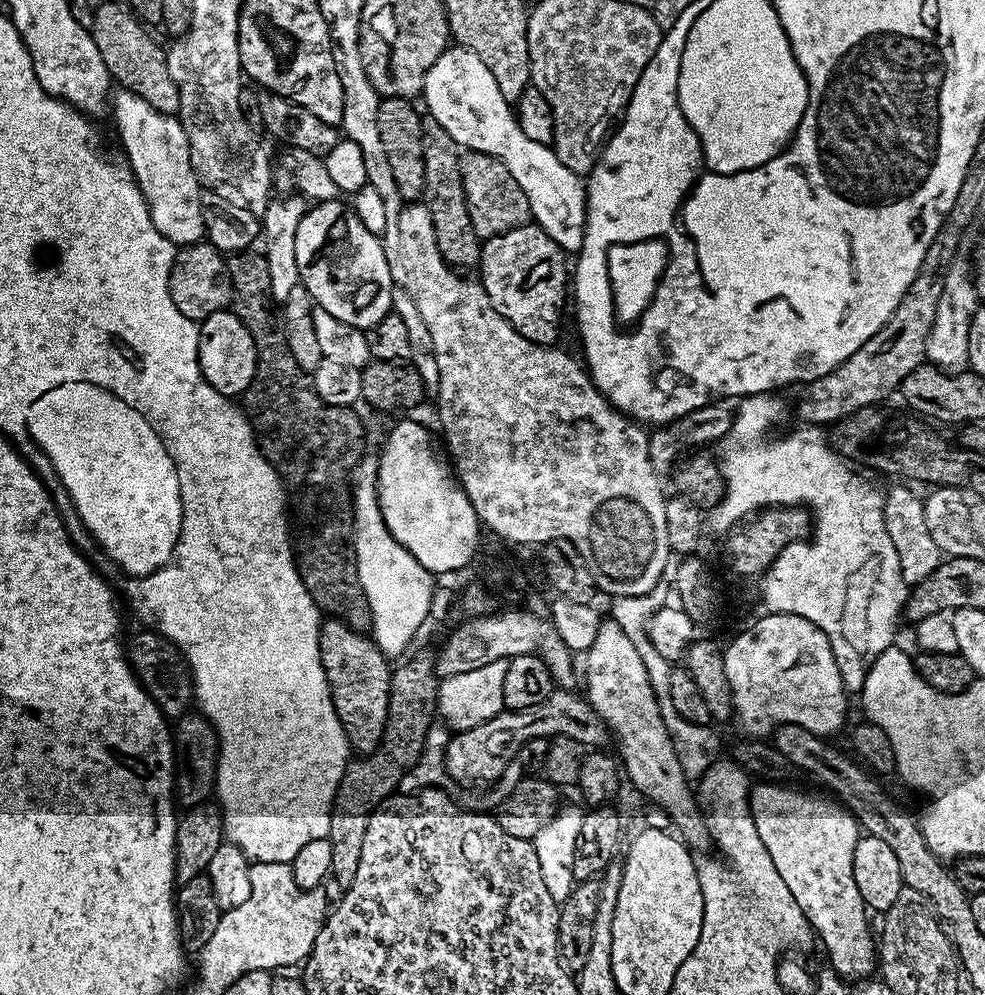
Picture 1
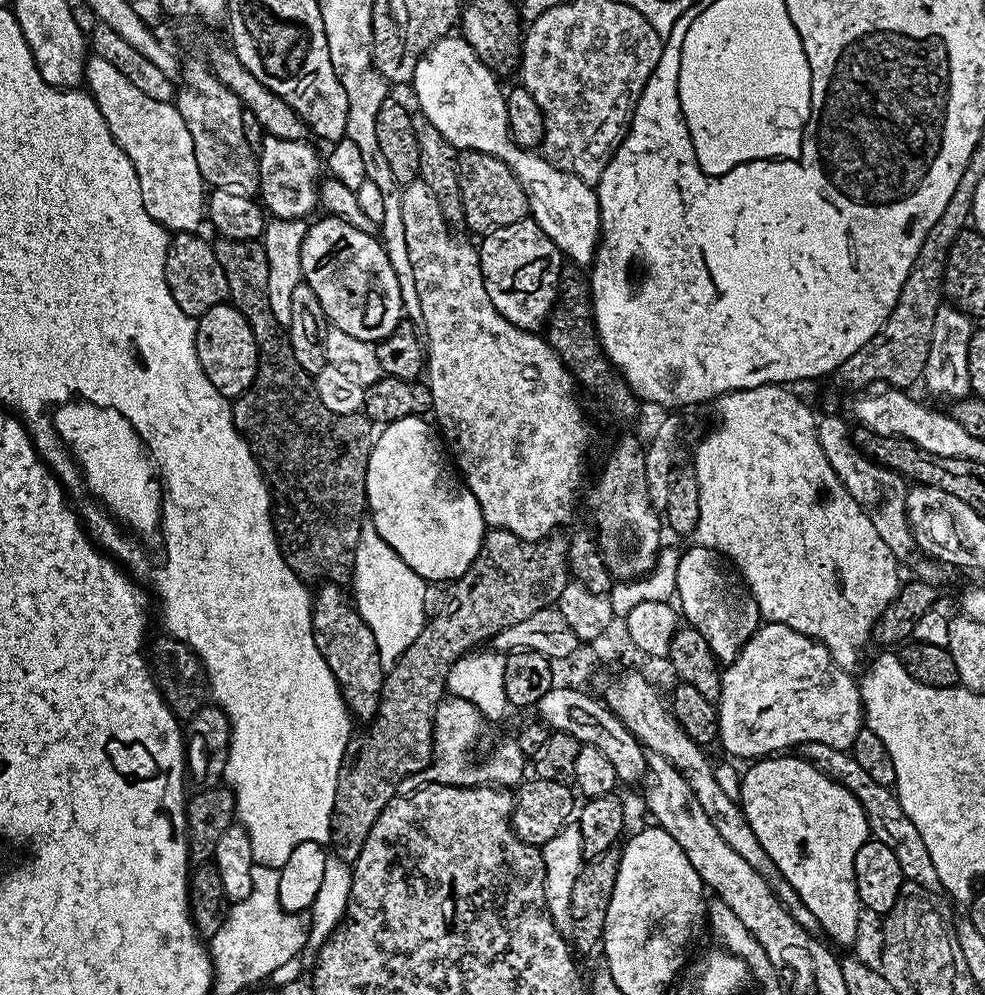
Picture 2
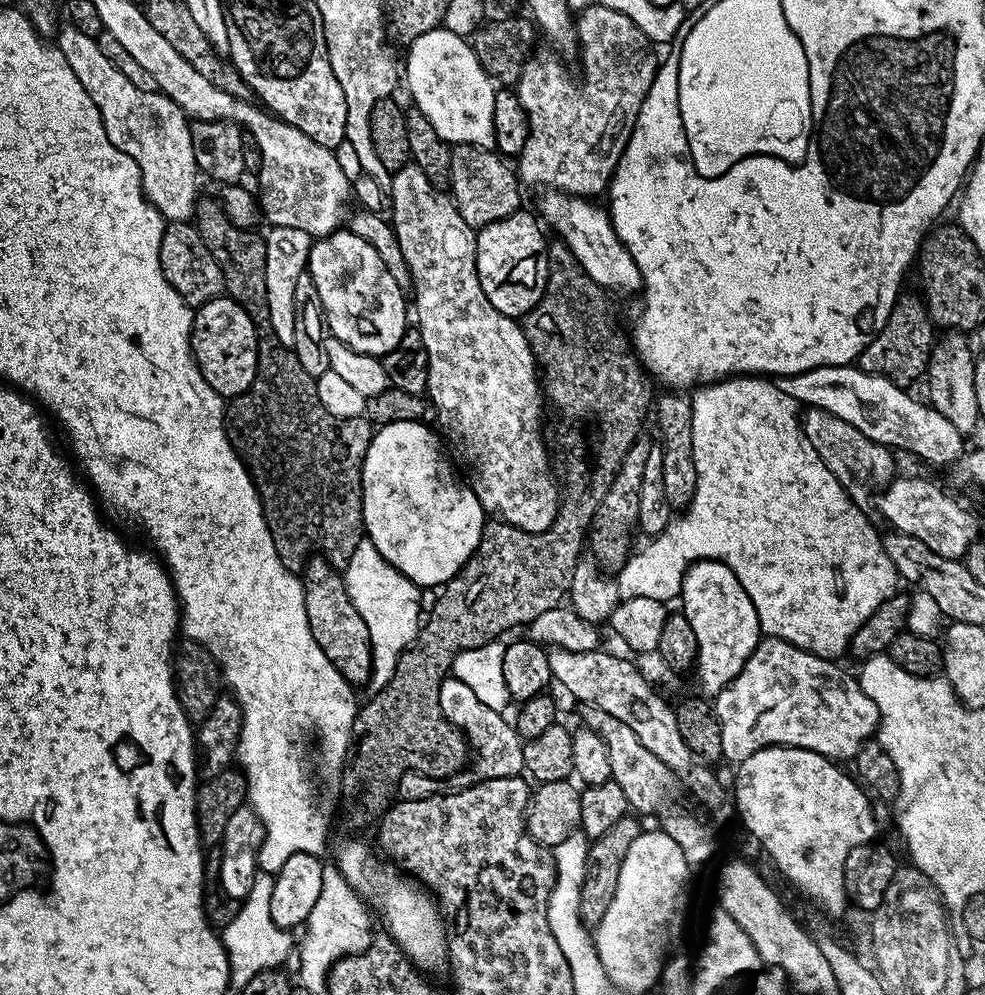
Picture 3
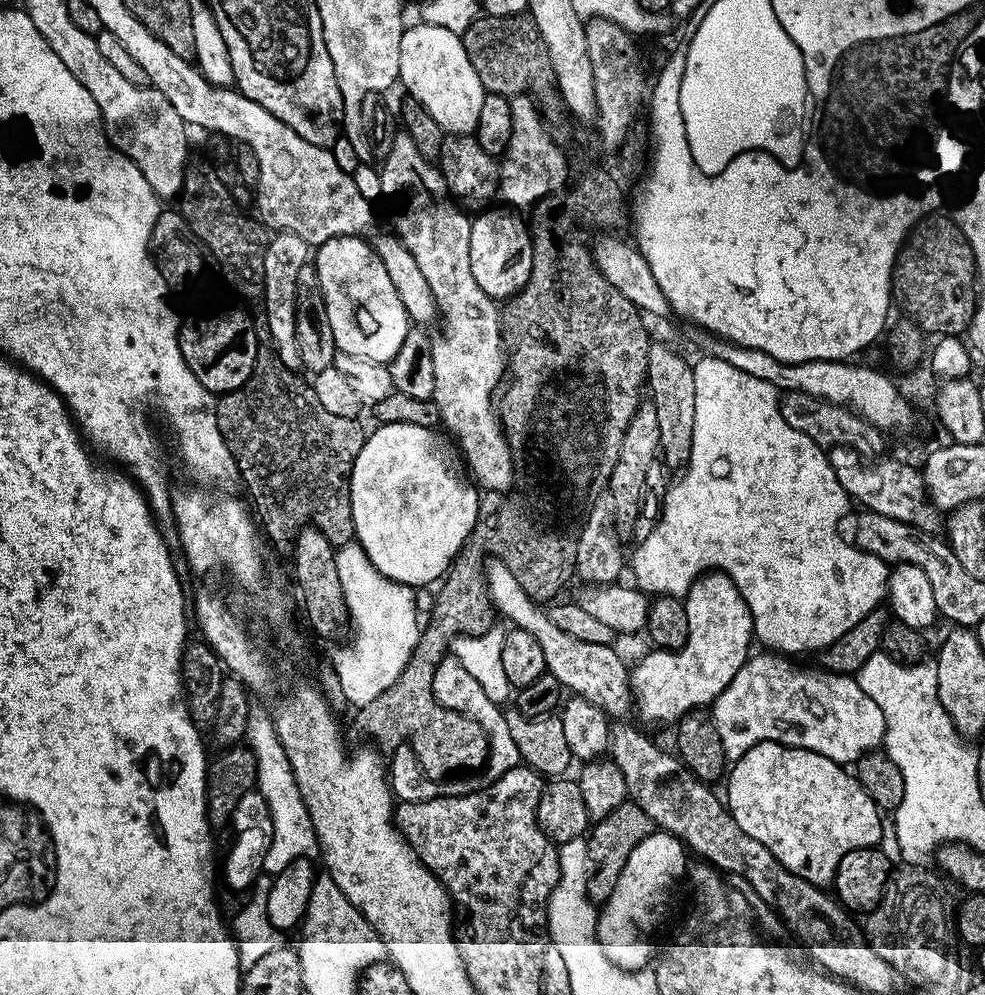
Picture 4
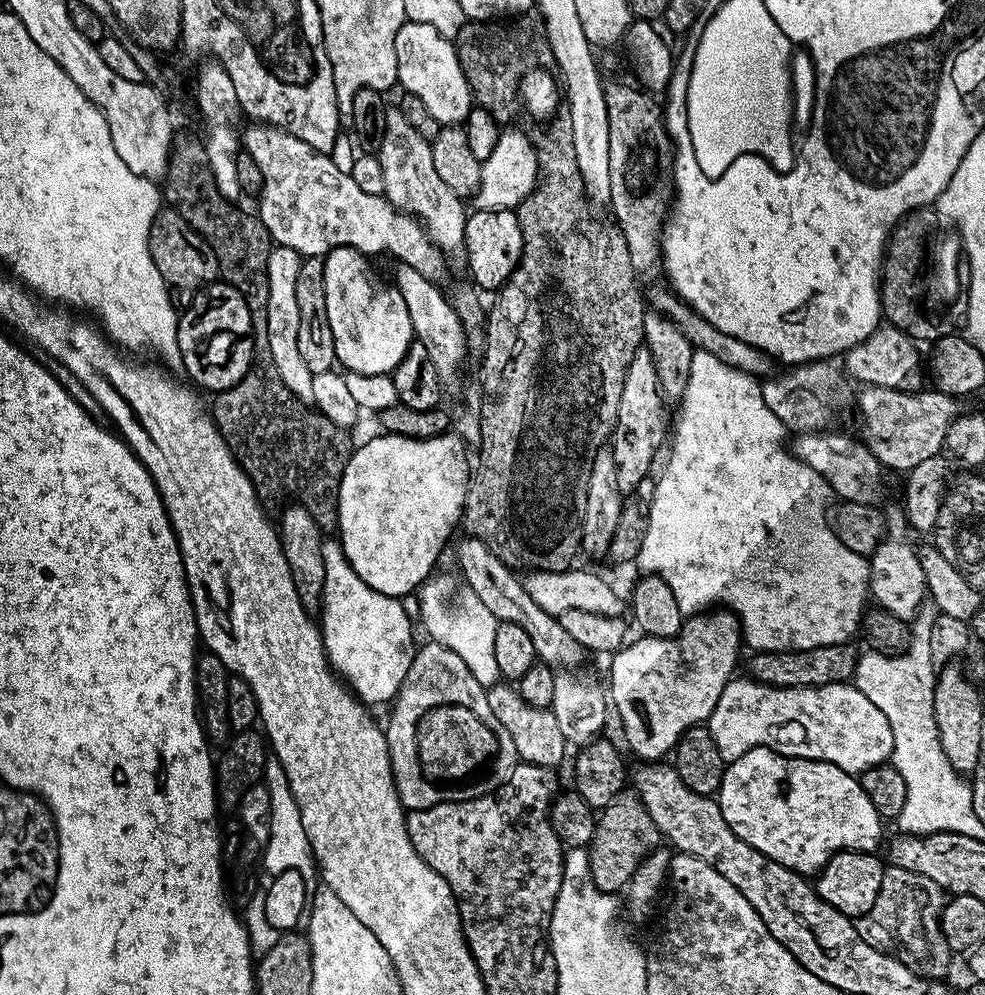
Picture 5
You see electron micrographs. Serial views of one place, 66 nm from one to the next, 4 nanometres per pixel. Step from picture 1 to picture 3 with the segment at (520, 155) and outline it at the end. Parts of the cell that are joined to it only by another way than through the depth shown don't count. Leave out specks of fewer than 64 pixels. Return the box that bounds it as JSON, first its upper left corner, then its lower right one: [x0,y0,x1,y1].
[406,26,644,294]

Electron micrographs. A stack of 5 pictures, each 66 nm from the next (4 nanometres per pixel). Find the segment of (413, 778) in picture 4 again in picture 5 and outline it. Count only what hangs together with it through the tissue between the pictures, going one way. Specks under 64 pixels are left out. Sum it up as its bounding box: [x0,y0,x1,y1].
[383,640,520,812]

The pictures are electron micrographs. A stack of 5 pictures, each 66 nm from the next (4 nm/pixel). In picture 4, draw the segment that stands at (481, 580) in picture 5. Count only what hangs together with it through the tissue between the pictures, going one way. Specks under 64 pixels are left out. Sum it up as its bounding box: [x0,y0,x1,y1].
[484,558,632,718]

